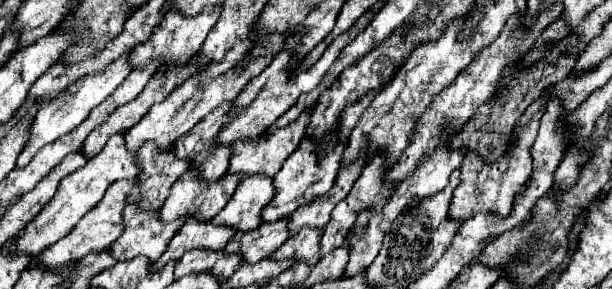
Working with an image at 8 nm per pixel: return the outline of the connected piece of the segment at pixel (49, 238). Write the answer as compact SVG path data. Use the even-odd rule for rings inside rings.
M115 133L115 137L109 137L107 145L103 147L103 153L99 153L97 157L89 159L85 167L77 169L75 173L67 175L61 183L57 193L53 195L53 199L43 207L43 211L25 227L25 233L19 237L17 247L19 251L27 251L37 255L39 251L47 249L49 245L53 245L55 241L59 241L61 237L65 237L75 225L77 221L91 211L103 197L103 193L107 191L107 187L119 179L135 179L139 175L139 165L137 165L137 155L131 153L125 147L125 133Z

